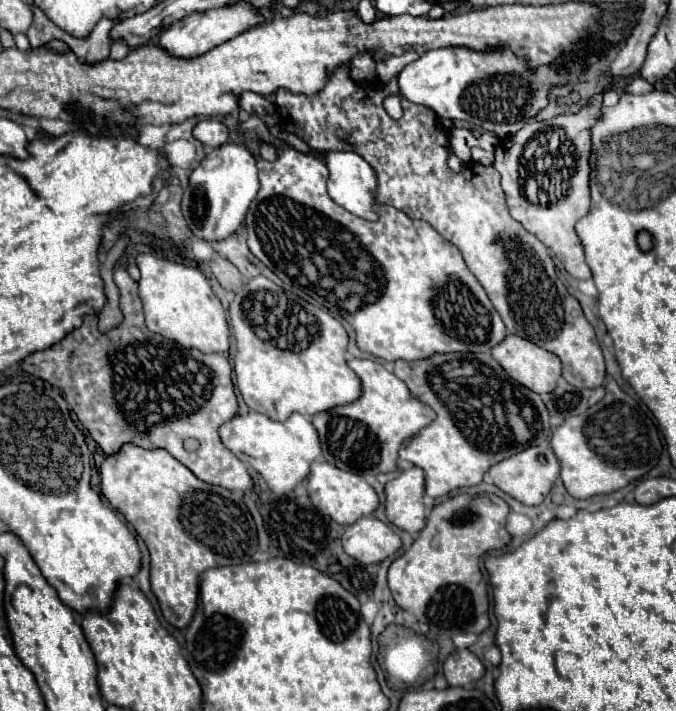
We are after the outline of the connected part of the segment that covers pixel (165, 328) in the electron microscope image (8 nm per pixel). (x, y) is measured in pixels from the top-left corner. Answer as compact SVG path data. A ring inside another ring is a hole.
M151 252L137 254L135 262L141 270L139 298L143 302L145 322L151 332L201 352L229 350L229 326L225 320L225 310L219 304L219 298L213 294L205 274L185 264L165 262Z

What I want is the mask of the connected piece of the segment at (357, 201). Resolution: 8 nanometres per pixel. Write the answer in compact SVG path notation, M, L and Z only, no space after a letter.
M325 152L323 158L325 158L325 164L331 172L329 182L327 182L329 196L339 206L349 210L351 214L355 214L359 218L365 218L365 220L375 220L377 214L371 208L373 202L375 202L375 186L377 186L375 170L357 152Z

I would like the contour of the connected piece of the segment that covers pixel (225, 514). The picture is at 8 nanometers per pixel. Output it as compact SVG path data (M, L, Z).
M123 444L119 452L105 458L99 468L101 492L115 506L127 522L133 524L151 554L151 590L159 600L159 608L169 624L187 628L199 598L199 574L215 566L231 566L249 562L257 550L257 532L253 518L237 492L199 480L187 466L175 460L163 448L141 448Z

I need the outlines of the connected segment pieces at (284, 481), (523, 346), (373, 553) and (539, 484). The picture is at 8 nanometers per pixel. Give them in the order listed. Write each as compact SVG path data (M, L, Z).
M249 410L245 414L233 416L219 428L219 436L223 444L237 456L245 458L247 462L255 464L257 472L265 478L267 486L277 494L291 492L301 480L307 478L309 466L313 460L321 456L321 444L317 430L313 428L311 420L303 414L291 414L285 422L271 420L269 416Z
M507 334L491 354L513 380L537 394L551 392L561 376L561 362L555 354L515 334Z
M363 516L341 536L343 550L361 564L377 564L401 548L401 538L381 520Z
M531 446L531 448L515 454L515 456L509 456L505 460L501 460L499 464L491 466L489 476L493 478L493 484L497 488L501 488L505 494L509 494L511 498L515 498L527 506L537 506L549 494L555 478L559 476L559 462L557 462L551 448Z

